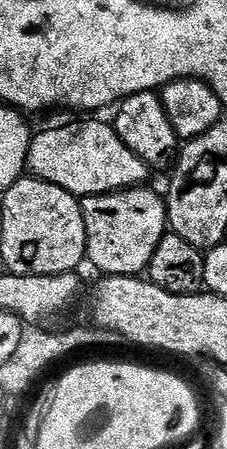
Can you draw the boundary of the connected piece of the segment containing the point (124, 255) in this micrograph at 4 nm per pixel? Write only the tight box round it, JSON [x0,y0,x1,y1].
[80,186,168,276]

